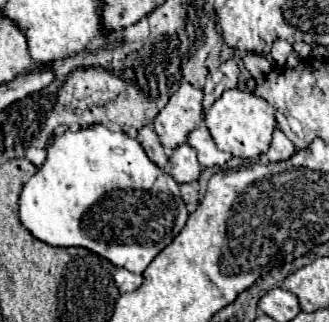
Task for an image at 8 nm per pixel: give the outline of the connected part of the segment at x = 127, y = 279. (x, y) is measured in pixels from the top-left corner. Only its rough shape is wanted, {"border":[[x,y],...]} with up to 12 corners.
{"border":[[116,269],[114,281],[122,293],[142,285],[142,275]]}

